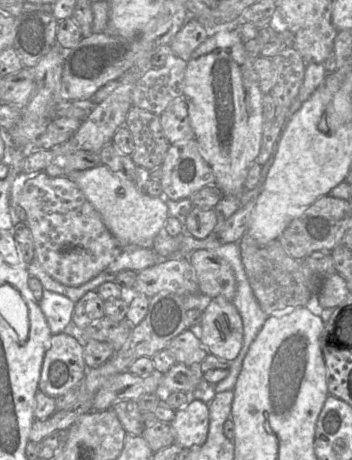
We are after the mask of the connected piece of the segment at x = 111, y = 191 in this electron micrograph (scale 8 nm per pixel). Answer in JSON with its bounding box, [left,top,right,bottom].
[61,164,169,248]

